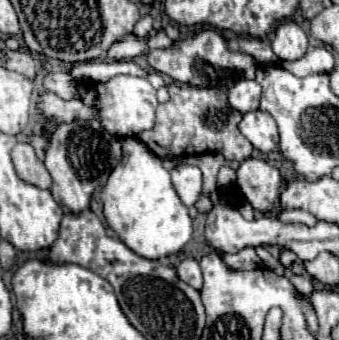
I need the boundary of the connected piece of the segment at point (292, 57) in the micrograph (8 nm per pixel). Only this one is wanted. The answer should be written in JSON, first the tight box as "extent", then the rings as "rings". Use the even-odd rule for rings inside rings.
{"extent":[272,21,308,61],"rings":[[[284,21],[278,25],[274,39],[272,39],[272,51],[282,61],[296,61],[300,59],[308,49],[308,37],[300,25],[294,21]]]}

